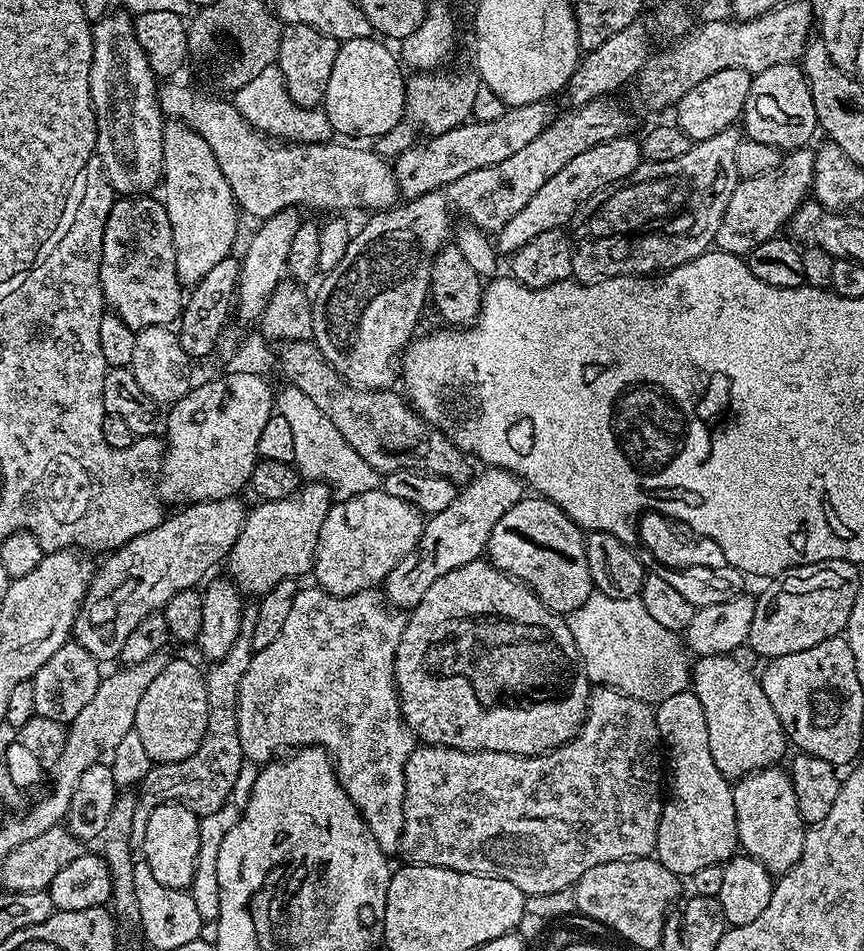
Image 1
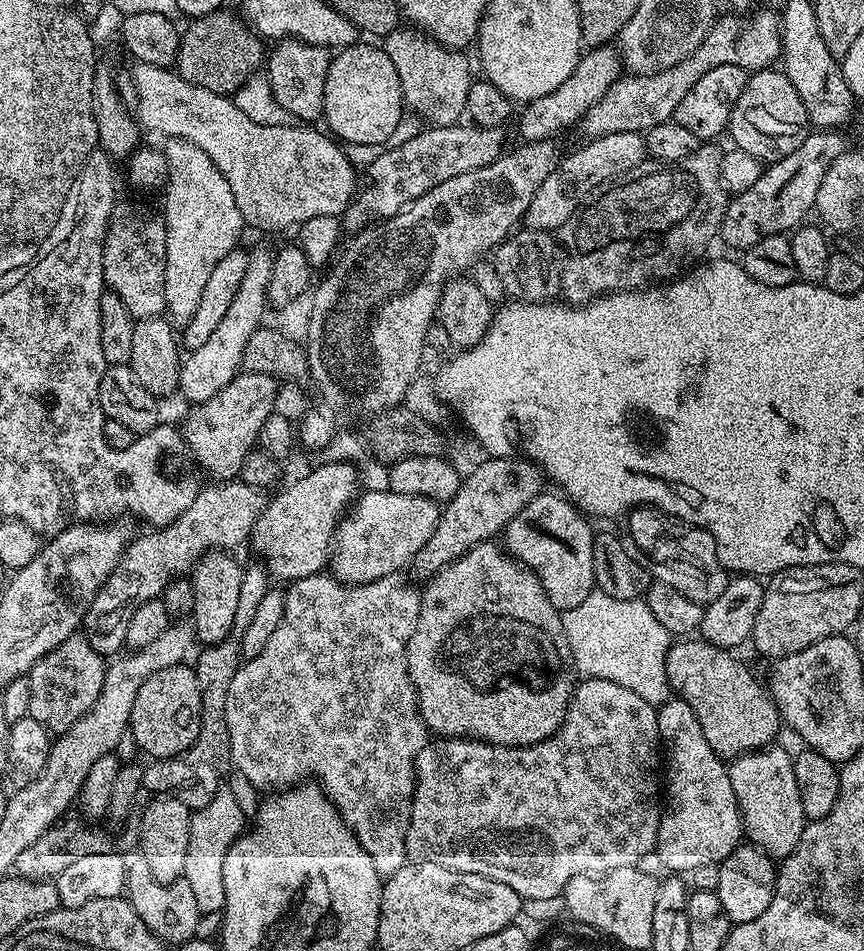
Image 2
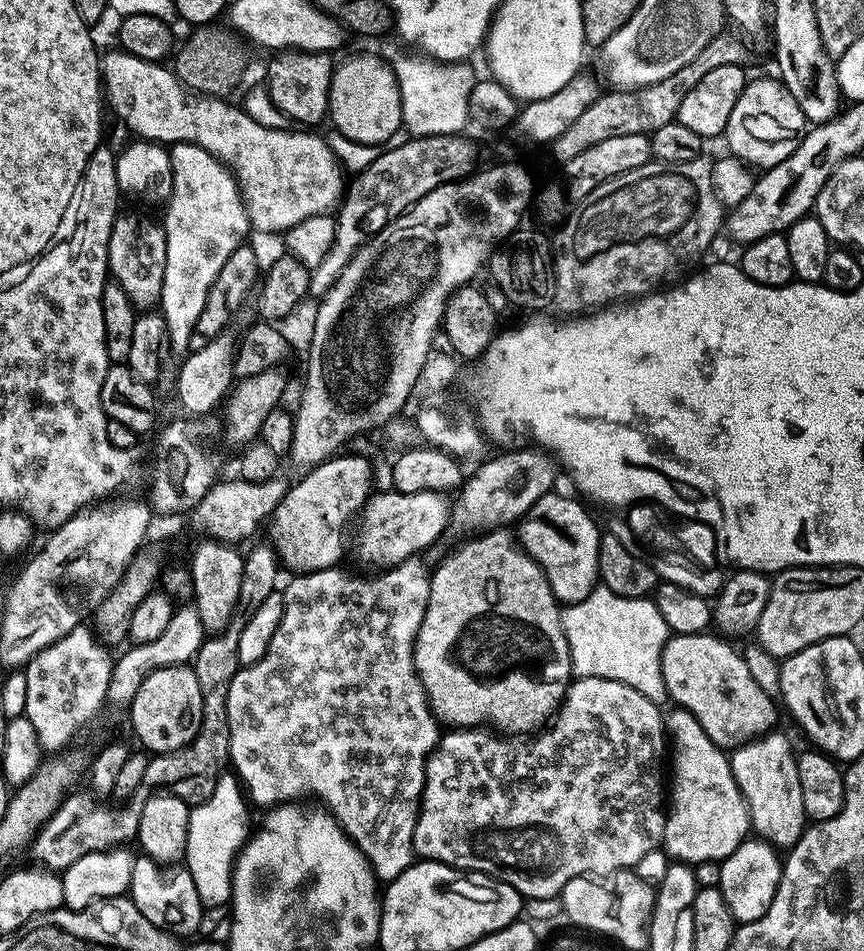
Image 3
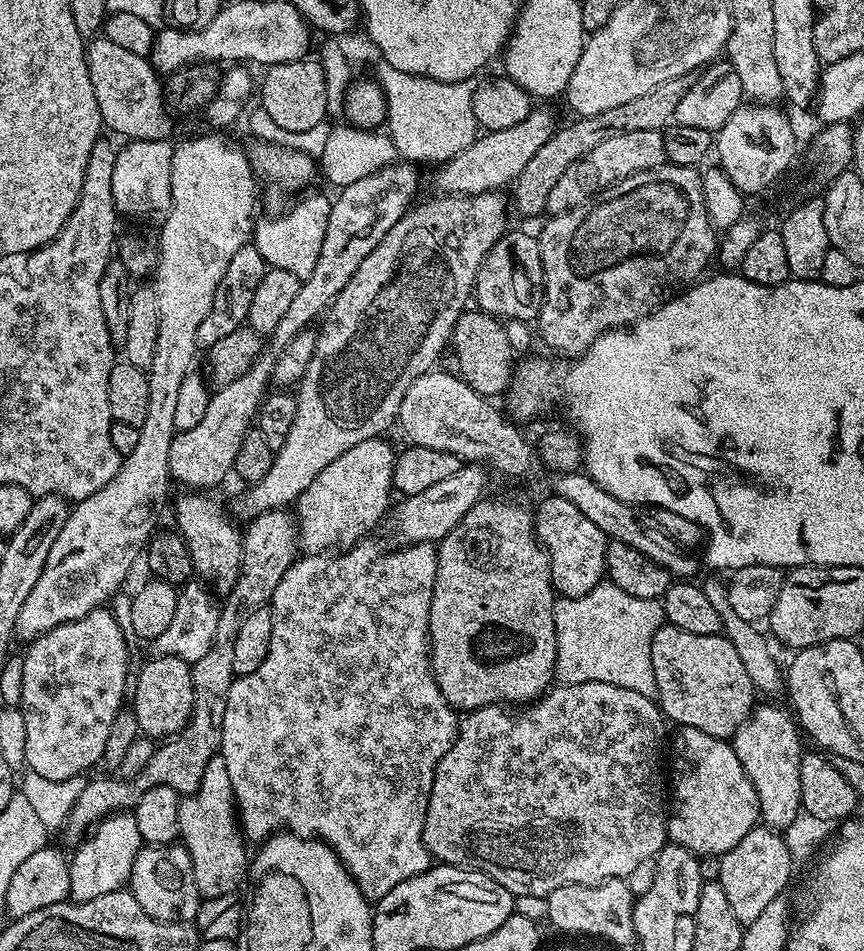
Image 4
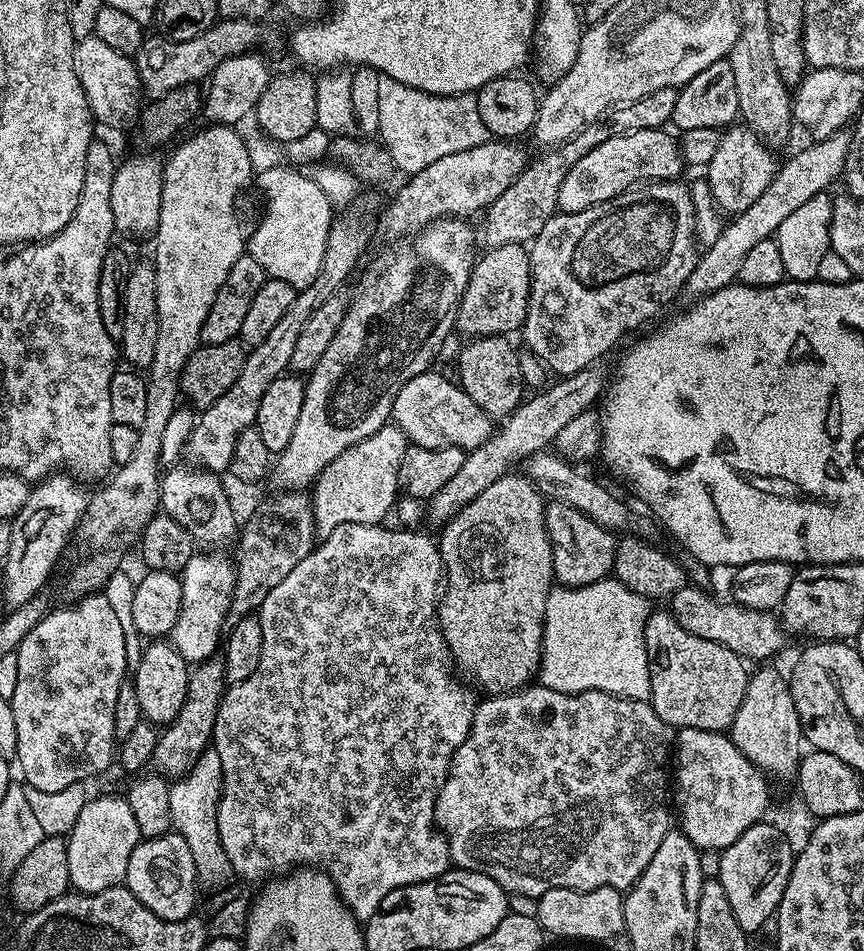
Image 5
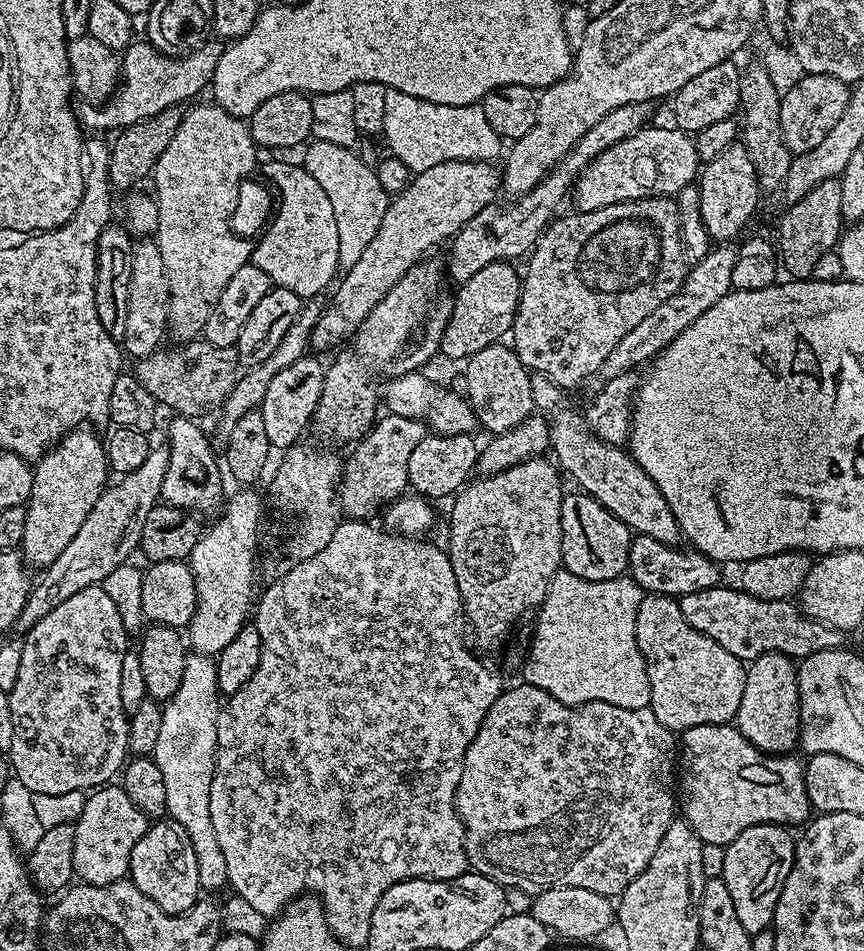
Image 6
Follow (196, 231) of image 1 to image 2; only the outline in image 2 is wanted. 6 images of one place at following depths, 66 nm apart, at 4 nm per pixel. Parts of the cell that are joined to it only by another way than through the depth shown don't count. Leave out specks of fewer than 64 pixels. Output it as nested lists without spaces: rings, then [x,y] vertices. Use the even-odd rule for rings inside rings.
[[[169,139],[162,148],[168,181],[163,189],[162,217],[166,232],[166,309],[176,322],[186,322],[198,310],[202,290],[210,272],[230,250],[241,243],[240,231],[246,228],[238,202],[230,190],[230,182],[222,178],[218,166],[210,162],[206,150],[185,140]]]

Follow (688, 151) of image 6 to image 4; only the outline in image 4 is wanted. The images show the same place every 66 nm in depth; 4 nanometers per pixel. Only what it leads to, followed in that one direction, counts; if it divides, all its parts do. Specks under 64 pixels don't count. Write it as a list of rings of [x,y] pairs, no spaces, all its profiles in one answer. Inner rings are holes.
[[[630,130],[606,138],[602,142],[598,142],[598,146],[594,146],[594,150],[590,150],[590,154],[582,154],[582,158],[578,158],[578,162],[566,166],[566,174],[562,174],[562,178],[558,178],[554,190],[550,190],[547,215],[549,217],[561,216],[575,208],[583,208],[589,201],[599,197],[601,193],[615,186],[620,180],[625,180],[627,176],[633,176],[642,170],[657,168],[660,164],[665,163],[665,160],[664,137],[660,132]]]

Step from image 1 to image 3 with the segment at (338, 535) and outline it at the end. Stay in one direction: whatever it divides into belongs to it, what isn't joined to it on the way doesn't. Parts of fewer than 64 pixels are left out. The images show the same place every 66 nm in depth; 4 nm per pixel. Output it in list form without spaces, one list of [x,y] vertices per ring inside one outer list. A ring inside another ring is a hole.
[[[377,491],[369,499],[362,509],[362,521],[364,525],[360,528],[360,556],[368,564],[377,564],[380,570],[393,568],[404,560],[419,557],[447,528],[450,528],[450,500],[444,496],[443,491],[419,492],[418,494],[406,494],[405,492]]]

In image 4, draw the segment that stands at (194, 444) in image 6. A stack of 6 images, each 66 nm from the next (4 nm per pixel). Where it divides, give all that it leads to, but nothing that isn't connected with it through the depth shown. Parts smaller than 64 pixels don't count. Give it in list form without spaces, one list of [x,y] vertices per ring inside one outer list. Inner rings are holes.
[[[188,490],[183,494],[185,496],[180,496],[176,500],[174,528],[183,536],[190,550],[193,573],[201,581],[207,582],[217,597],[228,596],[234,582],[238,582],[238,570],[242,562],[244,537],[241,529],[236,529],[232,525],[232,520],[224,513],[223,506],[212,497],[215,495],[205,494],[200,490]]]

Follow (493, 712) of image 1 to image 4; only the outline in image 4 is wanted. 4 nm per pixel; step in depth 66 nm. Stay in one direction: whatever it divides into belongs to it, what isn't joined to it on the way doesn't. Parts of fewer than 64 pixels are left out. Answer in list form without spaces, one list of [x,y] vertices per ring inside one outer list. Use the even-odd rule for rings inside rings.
[[[481,498],[473,508],[468,511],[439,541],[436,554],[436,585],[432,591],[432,605],[428,619],[428,643],[430,645],[430,659],[432,661],[432,677],[436,680],[438,690],[451,708],[467,714],[475,708],[485,708],[491,704],[501,706],[524,706],[529,702],[539,701],[545,692],[549,691],[554,680],[556,670],[556,627],[554,626],[554,589],[552,586],[552,571],[548,568],[548,554],[540,546],[536,538],[536,526],[533,513],[524,504],[516,500],[488,500]]]

